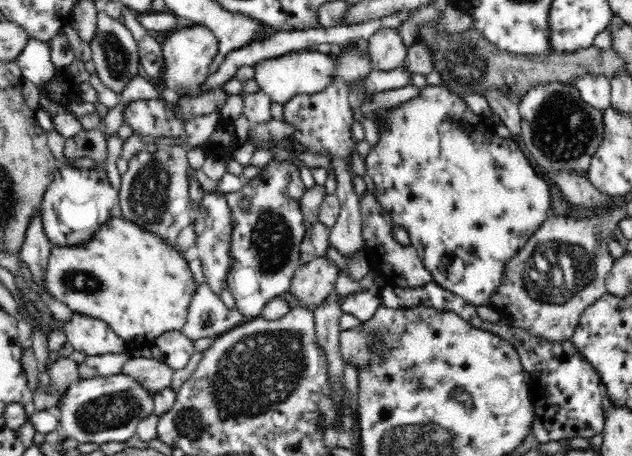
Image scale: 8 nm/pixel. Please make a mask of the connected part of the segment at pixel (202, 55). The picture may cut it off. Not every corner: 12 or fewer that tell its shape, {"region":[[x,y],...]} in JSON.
{"region":[[206,27],[169,33],[164,44],[168,87],[190,87],[219,52]]}

